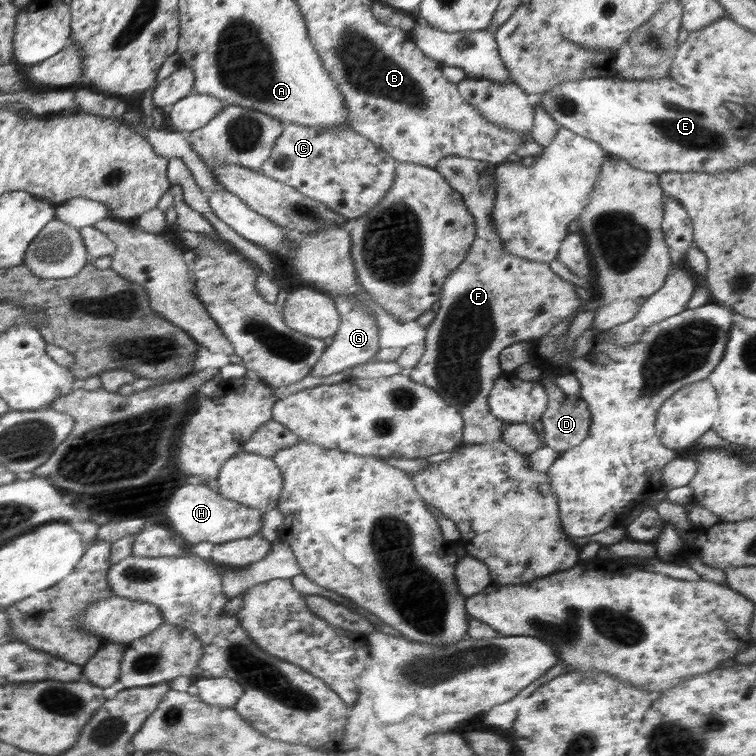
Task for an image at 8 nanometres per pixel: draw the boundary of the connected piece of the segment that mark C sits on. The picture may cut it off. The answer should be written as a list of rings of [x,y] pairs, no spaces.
[[[286,124],[276,139],[270,156],[261,166],[261,172],[270,178],[293,186],[298,192],[308,195],[328,208],[341,214],[346,220],[360,218],[375,208],[390,190],[395,179],[399,161],[394,160],[380,145],[370,142],[365,136],[347,126],[302,126]]]

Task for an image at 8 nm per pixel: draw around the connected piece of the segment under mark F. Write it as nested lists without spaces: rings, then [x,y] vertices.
[[[456,154],[439,160],[435,166],[444,180],[461,194],[467,211],[475,217],[475,237],[466,258],[444,281],[438,300],[440,308],[434,320],[425,328],[425,351],[409,375],[412,381],[435,390],[440,398],[460,411],[464,421],[463,443],[466,444],[500,441],[500,436],[507,426],[504,420],[496,418],[489,411],[487,399],[493,384],[503,374],[500,369],[500,351],[516,342],[544,337],[558,322],[576,315],[582,302],[574,285],[556,275],[550,269],[549,263],[510,254],[503,247],[491,217],[496,200],[496,167],[497,165],[486,160],[458,157]]]

